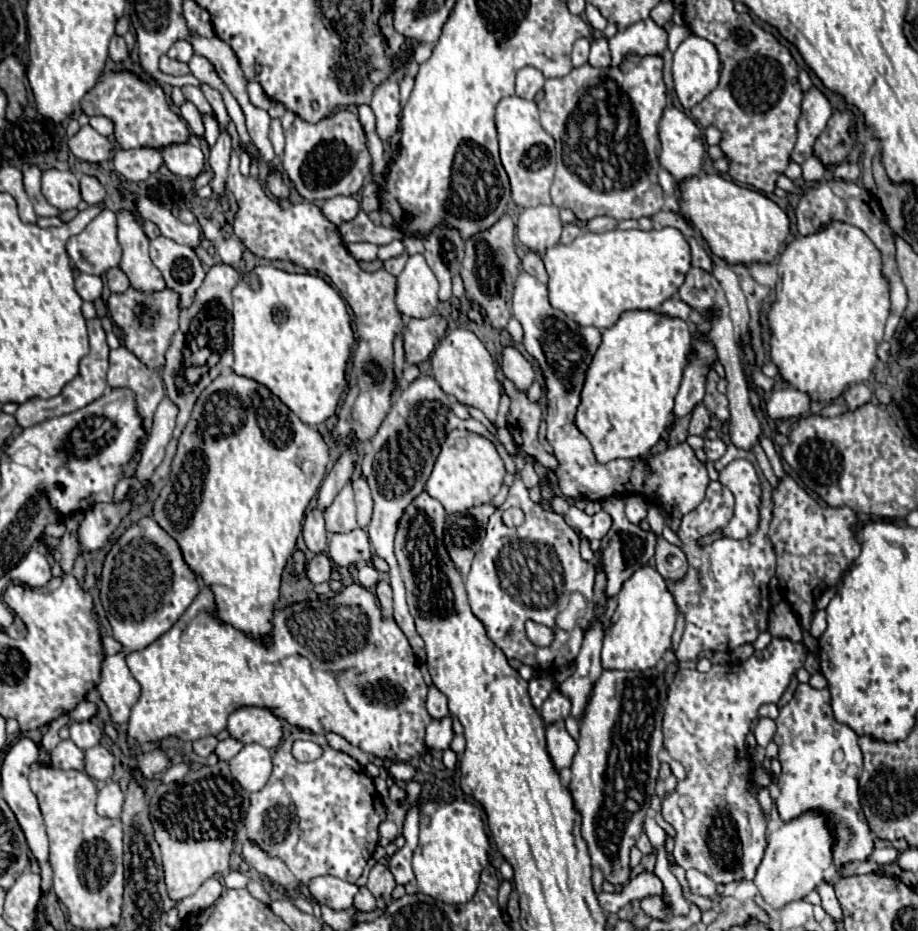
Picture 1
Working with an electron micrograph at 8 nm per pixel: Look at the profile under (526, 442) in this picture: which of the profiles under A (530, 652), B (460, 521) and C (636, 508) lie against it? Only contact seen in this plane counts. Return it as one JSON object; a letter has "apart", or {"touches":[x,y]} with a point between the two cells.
{"A":{"touches":[515,442]},"B":"apart","C":"apart"}

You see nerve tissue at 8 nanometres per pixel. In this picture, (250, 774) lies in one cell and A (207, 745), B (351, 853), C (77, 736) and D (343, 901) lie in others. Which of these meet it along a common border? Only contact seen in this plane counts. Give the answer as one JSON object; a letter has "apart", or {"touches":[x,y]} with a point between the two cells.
{"A":"apart","B":{"touches":[269,776]},"C":"apart","D":"apart"}

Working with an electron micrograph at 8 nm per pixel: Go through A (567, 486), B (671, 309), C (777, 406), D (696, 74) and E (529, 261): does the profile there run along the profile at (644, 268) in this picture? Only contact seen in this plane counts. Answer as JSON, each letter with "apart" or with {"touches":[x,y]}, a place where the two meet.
{"A":{"touches":[568,315]},"B":{"touches":[665,300]},"C":"apart","D":"apart","E":{"touches":[545,270]}}

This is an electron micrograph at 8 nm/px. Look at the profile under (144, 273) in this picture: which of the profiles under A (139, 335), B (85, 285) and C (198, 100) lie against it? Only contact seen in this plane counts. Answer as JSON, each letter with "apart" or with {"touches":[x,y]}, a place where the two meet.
{"A":{"touches":[145,292]},"B":"apart","C":"apart"}

